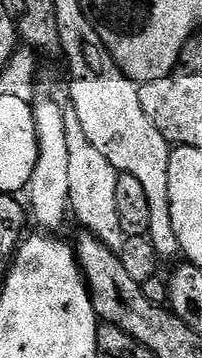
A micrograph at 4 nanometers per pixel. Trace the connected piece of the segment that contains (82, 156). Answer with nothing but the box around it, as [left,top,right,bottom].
[64,108,126,253]

